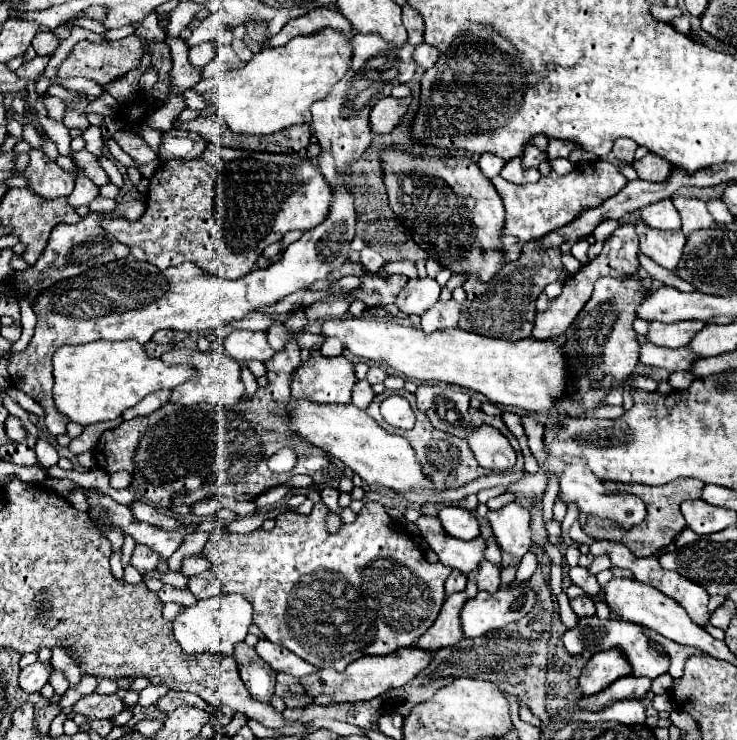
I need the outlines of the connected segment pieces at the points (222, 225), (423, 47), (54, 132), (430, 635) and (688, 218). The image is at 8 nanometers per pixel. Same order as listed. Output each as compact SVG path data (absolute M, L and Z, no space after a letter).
M207 143L207 149L197 159L171 159L157 167L149 183L147 209L139 221L105 219L101 221L101 227L123 245L141 247L147 253L147 261L159 269L191 261L217 277L237 279L251 273L261 251L267 245L281 241L287 231L307 231L321 225L325 215L329 215L331 201L333 187L325 181L317 161L305 157L305 153L281 155Z
M427 43L415 45L413 59L415 59L415 63L417 63L419 67L423 67L423 69L433 67L435 61L437 61L437 57L439 57L439 51L437 51L435 47L431 47L431 45L427 45Z
M33 109L33 115L35 115L37 123L41 123L41 129L51 137L51 141L55 141L59 153L73 153L69 129L61 121L55 121L49 115L39 115L37 109Z
M455 593L445 599L445 605L441 607L439 617L435 623L427 629L425 635L421 635L415 643L419 649L431 649L437 651L441 647L449 647L457 641L461 641L461 621L459 621L459 611L465 605L467 595L465 593Z
M673 197L673 205L677 207L681 221L683 221L683 233L689 237L693 231L709 229L715 225L713 215L707 211L705 201L699 199L687 199L687 197Z

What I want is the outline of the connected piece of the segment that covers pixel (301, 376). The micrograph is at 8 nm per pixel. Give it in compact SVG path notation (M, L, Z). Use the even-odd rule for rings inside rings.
M313 353L291 379L291 397L309 399L319 405L351 403L351 389L355 385L353 363L341 357L323 357Z

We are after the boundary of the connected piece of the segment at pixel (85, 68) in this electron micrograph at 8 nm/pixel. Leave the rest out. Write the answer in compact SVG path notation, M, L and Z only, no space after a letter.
M129 35L121 41L105 41L105 43L91 43L91 41L83 39L83 41L75 43L75 47L67 55L67 59L59 65L57 75L59 77L87 77L87 79L93 79L95 83L99 83L103 87L109 81L113 81L113 79L125 75L127 71L139 67L141 55L145 49L147 49L147 45L137 35Z

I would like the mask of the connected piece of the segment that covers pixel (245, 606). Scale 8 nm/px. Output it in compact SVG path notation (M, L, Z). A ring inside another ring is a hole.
M217 595L211 599L201 599L197 605L187 607L183 613L179 613L173 621L173 633L179 645L185 653L221 653L221 655L233 655L233 649L237 643L241 643L249 627L253 623L251 619L253 607L245 597L241 595Z

